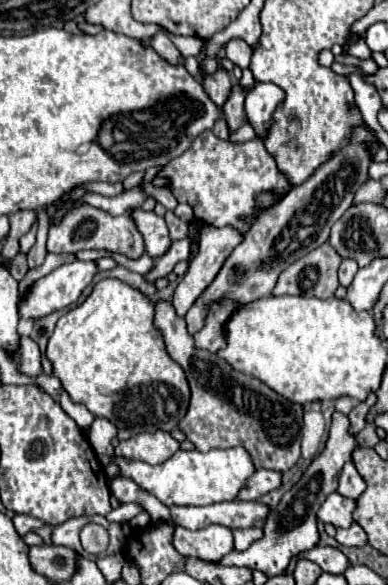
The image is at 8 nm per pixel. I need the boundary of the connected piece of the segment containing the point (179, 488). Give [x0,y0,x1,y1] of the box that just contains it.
[102,447,256,505]

